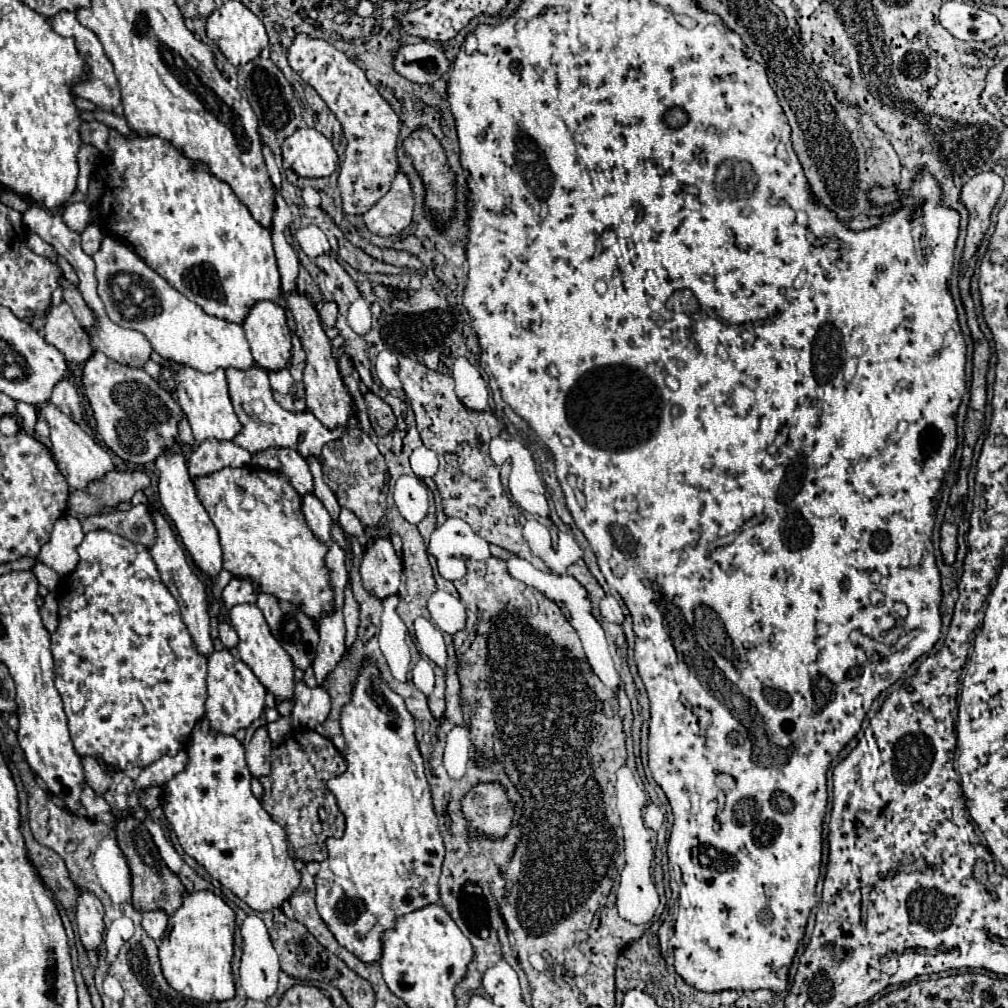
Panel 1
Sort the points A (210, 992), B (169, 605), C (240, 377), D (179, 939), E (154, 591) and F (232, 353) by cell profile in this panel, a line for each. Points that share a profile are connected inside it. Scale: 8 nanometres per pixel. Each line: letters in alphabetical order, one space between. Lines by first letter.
A D
B E
C
F

